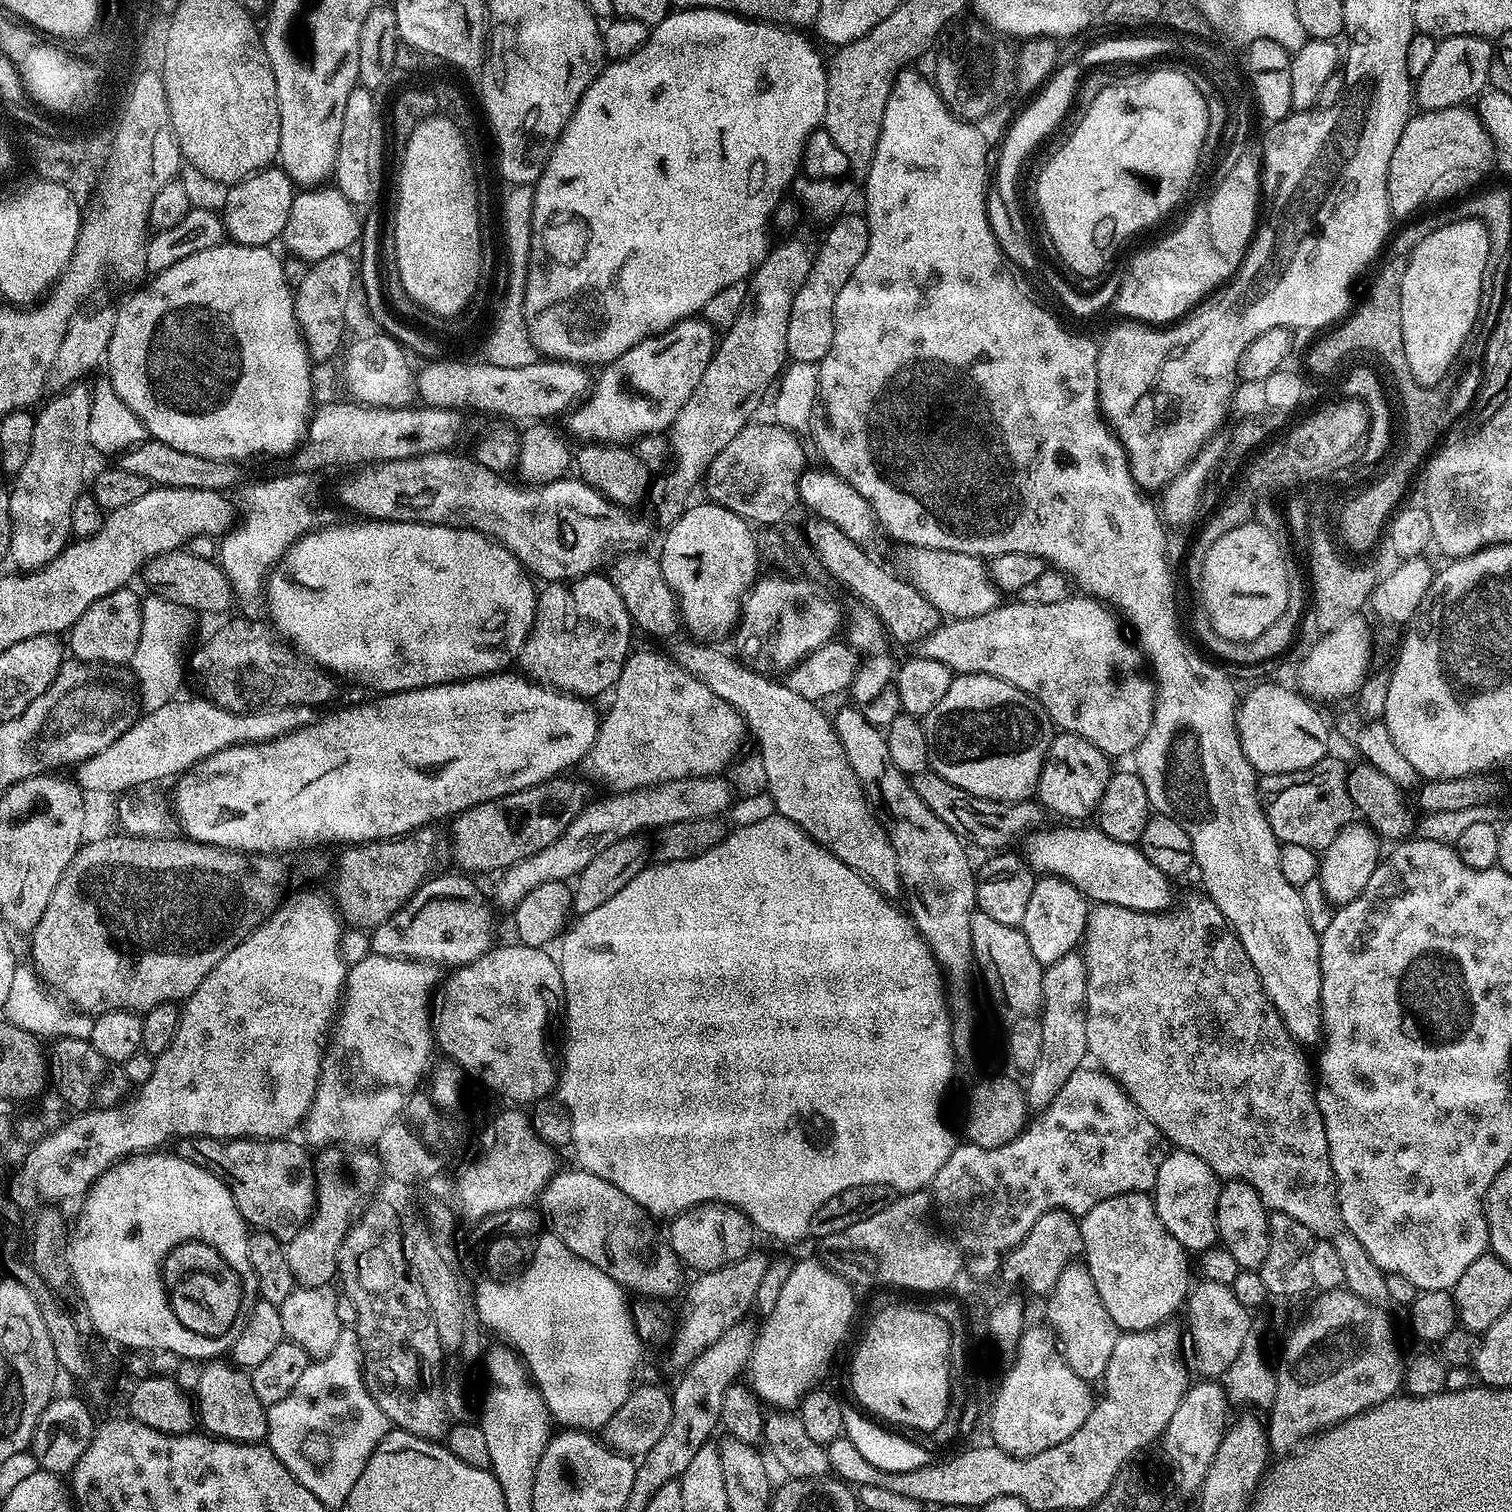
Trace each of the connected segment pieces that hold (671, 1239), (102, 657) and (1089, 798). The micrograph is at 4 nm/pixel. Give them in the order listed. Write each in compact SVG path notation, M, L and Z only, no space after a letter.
M699 1204L671 1217L672 1224L666 1231L666 1239L681 1265L693 1268L693 1273L713 1272L727 1264L738 1262L750 1251L758 1237L752 1219L729 1204Z
M125 586L98 598L89 606L82 618L66 636L66 644L77 661L84 666L92 664L124 664L132 659L134 650L138 650L138 638L142 634L141 597L132 593L131 587Z
M1073 732L1053 735L1036 787L1039 803L1049 813L1057 812L1058 815L1065 816L1068 822L1087 821L1084 819L1091 817L1100 807L1100 799L1113 774L1113 765L1108 764L1111 764L1110 758L1098 750L1094 742L1086 742L1086 738Z

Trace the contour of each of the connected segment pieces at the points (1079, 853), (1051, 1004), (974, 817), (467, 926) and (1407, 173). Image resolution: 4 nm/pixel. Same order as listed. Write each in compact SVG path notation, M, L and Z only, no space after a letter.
M1066 826L1064 830L1037 833L1031 837L1030 864L1037 873L1061 876L1096 904L1126 906L1139 912L1167 912L1173 907L1173 881L1139 847L1114 842L1099 827Z
M1079 951L1066 954L1066 958L1058 958L1058 962L1047 965L1044 968L1044 977L1040 983L1042 996L1038 1009L1038 1019L1042 1026L1042 1046L1038 1053L1038 1062L1026 1074L1026 1087L1024 1098L1028 1102L1029 1109L1043 1110L1058 1098L1058 1090L1066 1086L1070 1074L1074 1074L1085 1063L1088 1056L1088 1043L1086 1042L1086 1018L1088 1017L1086 1005L1088 1003L1088 970L1083 955Z
M926 771L917 776L911 777L912 789L954 830L956 835L963 838L969 845L977 844L980 848L992 848L988 850L1008 850L1011 844L1016 844L1020 839L1031 837L1040 827L1046 812L1039 803L1031 799L1019 800L1013 804L1003 804L997 800L983 800L977 796L972 796L966 790L946 782L934 771Z
M448 872L445 876L436 874L425 880L422 887L389 920L371 929L372 952L378 956L415 961L425 966L445 964L448 970L463 968L464 965L474 962L478 957L485 956L494 944L492 941L492 912L488 909L488 904L484 901L479 886L472 881L475 879L471 875L456 872Z
M1466 106L1454 108L1434 108L1413 115L1402 130L1402 138L1398 138L1398 146L1394 146L1394 155L1390 157L1388 171L1388 197L1393 217L1408 216L1419 204L1427 200L1440 200L1443 196L1452 196L1459 188L1468 188L1480 180L1480 175L1492 164L1494 145L1492 135L1484 129L1475 111L1470 112Z

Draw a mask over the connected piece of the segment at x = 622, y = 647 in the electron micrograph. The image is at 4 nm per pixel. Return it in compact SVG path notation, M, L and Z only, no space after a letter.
M593 574L591 576L581 576L578 580L573 580L571 582L548 582L539 589L536 598L536 620L532 623L532 629L530 634L526 638L526 642L522 646L520 651L520 659L518 661L519 667L521 668L523 675L549 687L549 688L559 688L562 692L571 692L574 696L583 696L585 698L597 698L607 693L609 690L616 687L618 678L622 674L622 666L630 655L630 649L633 647L632 644L632 632L634 633L634 625L630 614L626 610L626 606L622 602L622 594L618 594L618 590L613 586L611 579L607 575L600 576L604 574Z

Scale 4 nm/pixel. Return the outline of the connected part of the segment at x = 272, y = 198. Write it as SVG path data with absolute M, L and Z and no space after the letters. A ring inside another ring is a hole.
M269 166L255 176L247 176L227 189L224 196L224 231L237 244L263 248L272 246L283 237L286 218L294 195L292 180L279 166Z

